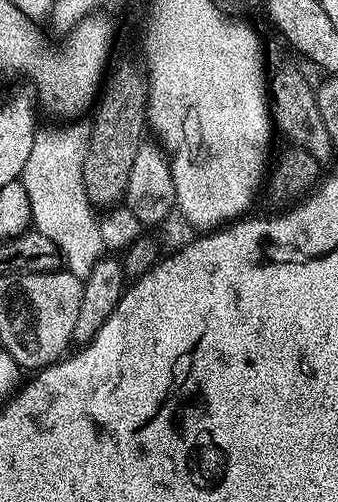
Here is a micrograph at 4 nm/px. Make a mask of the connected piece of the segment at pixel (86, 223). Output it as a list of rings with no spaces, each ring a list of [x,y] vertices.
[[[72,121],[64,125],[68,127],[52,127],[49,131],[37,130],[20,179],[30,197],[32,227],[42,237],[50,237],[50,241],[54,241],[63,266],[83,281],[105,254],[106,248],[97,212],[84,188],[84,162],[92,136],[92,123],[80,122],[84,121]]]

